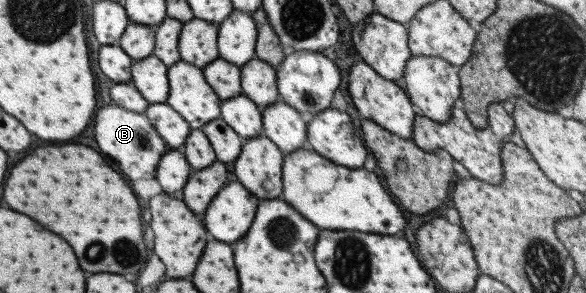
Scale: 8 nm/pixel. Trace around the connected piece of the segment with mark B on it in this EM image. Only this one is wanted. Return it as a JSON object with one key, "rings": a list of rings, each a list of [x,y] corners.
{"rings":[[[107,105],[95,114],[95,142],[99,144],[99,152],[115,162],[119,170],[129,178],[129,180],[139,180],[139,178],[153,178],[155,169],[161,155],[167,150],[161,136],[155,132],[155,128],[149,124],[145,115],[137,112],[129,112],[125,108],[115,105]]]}

